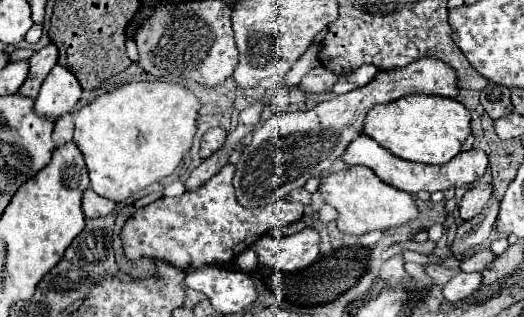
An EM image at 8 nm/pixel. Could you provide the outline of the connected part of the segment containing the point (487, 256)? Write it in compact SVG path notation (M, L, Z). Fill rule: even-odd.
M485 249L485 251L477 251L477 253L473 253L469 259L465 259L463 263L461 263L461 271L469 271L469 273L481 273L483 269L487 269L491 263L495 261L495 255L493 255L493 251L489 251L489 249Z

